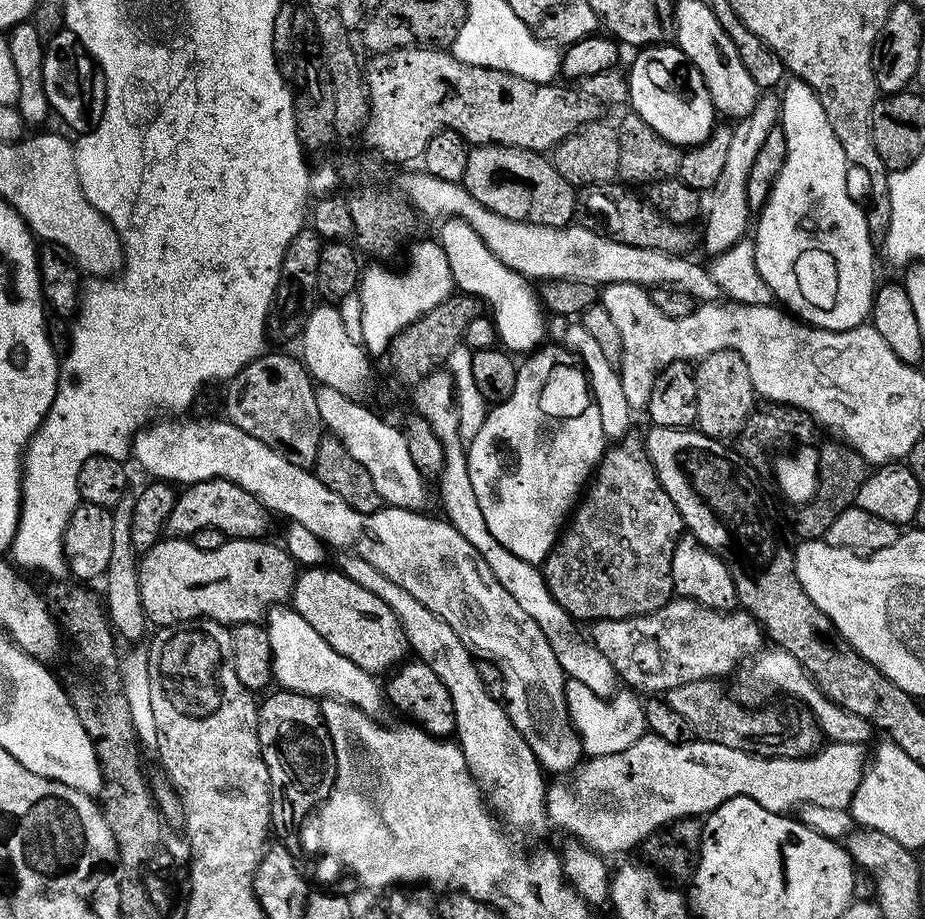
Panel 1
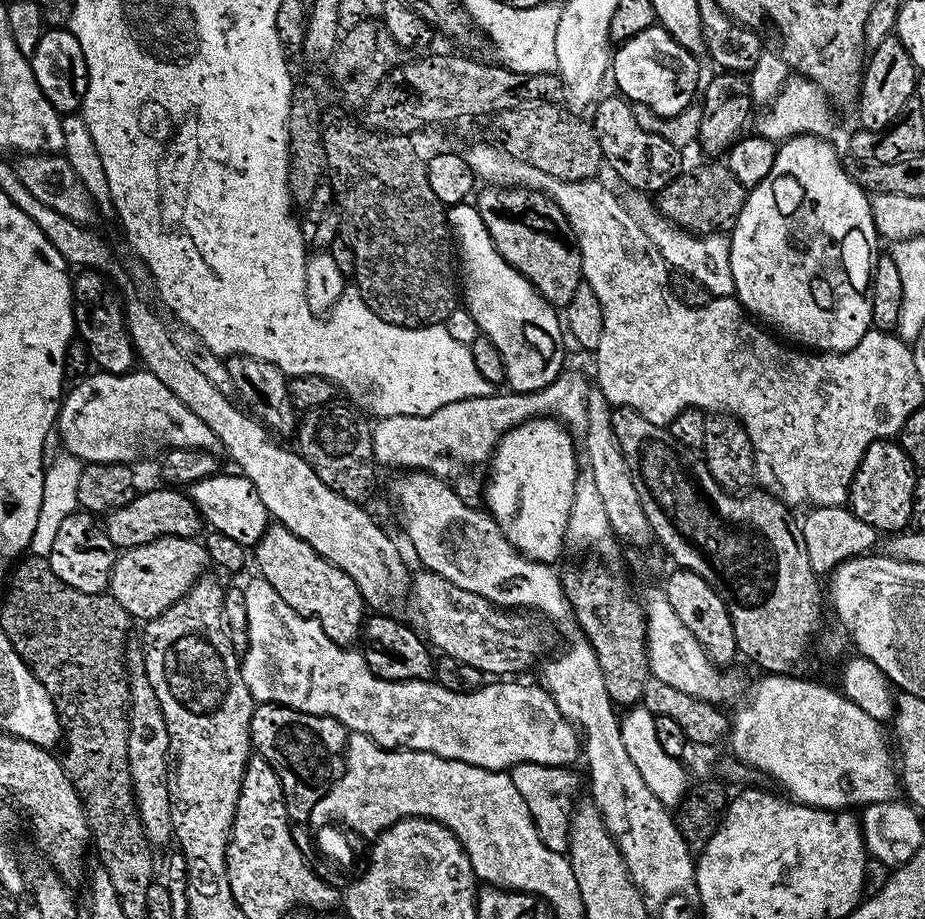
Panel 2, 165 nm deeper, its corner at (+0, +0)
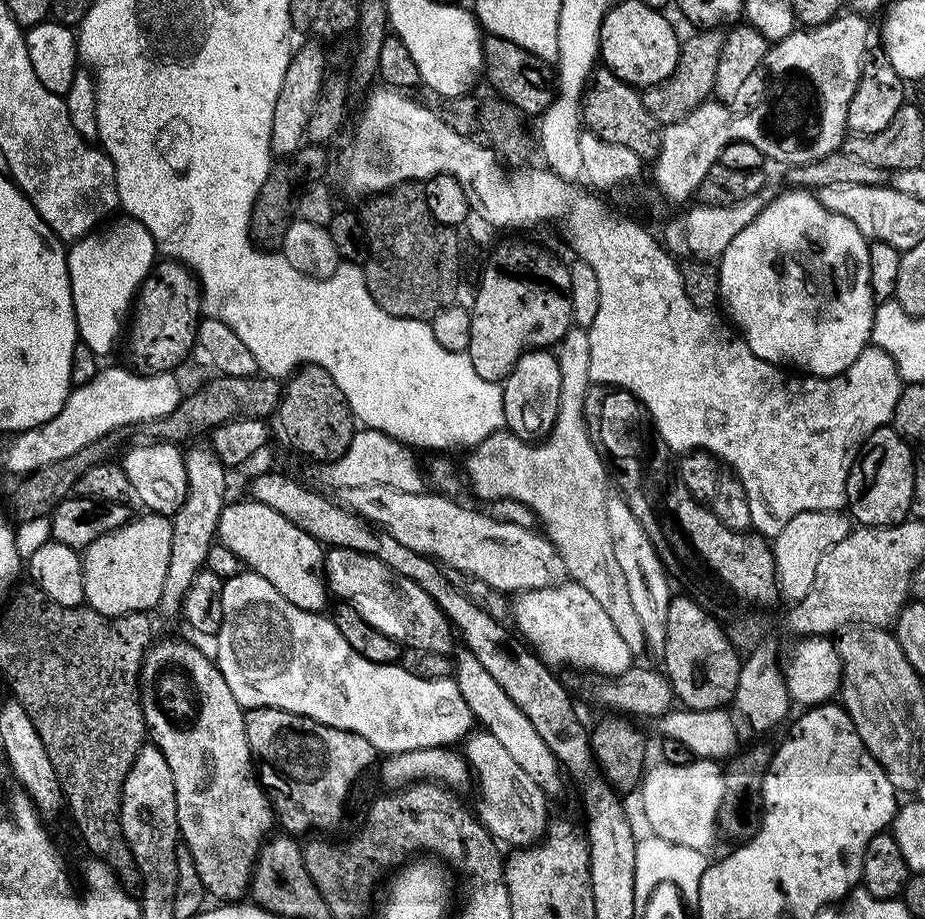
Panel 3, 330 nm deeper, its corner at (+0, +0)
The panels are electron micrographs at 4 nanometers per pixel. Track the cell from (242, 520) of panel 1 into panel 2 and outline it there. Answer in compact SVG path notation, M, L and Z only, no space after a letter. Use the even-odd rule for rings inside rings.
M176 486L159 487L152 488L149 492L141 491L129 504L103 517L104 532L118 550L146 546L146 542L154 542L167 536L192 538L197 535L196 531L202 528L202 517L191 495Z

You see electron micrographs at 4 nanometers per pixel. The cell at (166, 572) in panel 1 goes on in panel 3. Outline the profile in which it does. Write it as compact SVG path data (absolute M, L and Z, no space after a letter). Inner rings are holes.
M143 514L129 519L118 530L98 537L90 546L83 549L84 599L87 607L98 610L107 616L124 616L128 612L147 613L160 602L162 582L166 582L166 570L170 566L170 542L172 541L172 521L159 514Z

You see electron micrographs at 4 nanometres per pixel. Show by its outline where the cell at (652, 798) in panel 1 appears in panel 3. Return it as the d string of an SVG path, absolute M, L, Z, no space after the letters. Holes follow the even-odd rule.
M486 730L473 731L463 741L462 747L462 756L474 777L474 784L476 780L480 787L478 819L484 829L492 835L493 840L504 846L537 843L550 824L550 800L538 786L538 782L534 782L534 778L530 778L530 774L526 774L526 770L522 770L522 766L518 766L514 757L498 743L498 738L494 738L494 734Z

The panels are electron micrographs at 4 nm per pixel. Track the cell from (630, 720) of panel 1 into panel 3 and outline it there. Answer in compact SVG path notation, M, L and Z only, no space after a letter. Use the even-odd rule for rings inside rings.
M251 570L239 572L234 578L224 581L222 586L222 622L220 629L215 634L214 643L216 643L216 652L214 651L216 666L220 669L222 678L226 678L226 686L230 686L230 694L234 694L240 707L245 710L249 708L277 708L294 714L302 714L306 718L317 720L326 726L334 726L338 730L362 734L362 738L366 738L366 742L370 742L370 746L374 746L377 753L380 754L452 746L455 745L455 740L457 742L463 741L473 731L472 711L470 706L466 704L466 698L462 698L462 690L458 690L455 679L427 680L426 678L418 678L414 674L410 674L405 668L401 668L399 663L375 664L362 658L362 654L358 654L358 650L354 650L350 646L350 642L346 642L346 638L342 638L342 634L338 634L338 626L334 626L331 618L319 612L298 610L298 606L294 606L294 602L286 602L286 598L282 598L282 594L278 594L278 590L274 590L274 586L270 582L266 582L266 578L262 578Z

